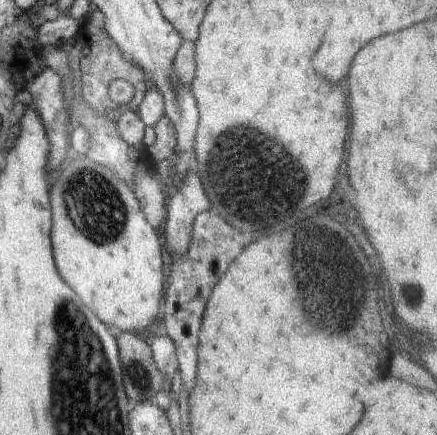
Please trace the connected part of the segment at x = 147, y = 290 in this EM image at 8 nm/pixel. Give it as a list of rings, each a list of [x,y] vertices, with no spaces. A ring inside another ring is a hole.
[[[76,155],[76,160],[58,174],[50,188],[52,204],[52,250],[54,262],[62,280],[82,298],[82,302],[106,324],[116,326],[122,332],[142,336],[152,332],[152,325],[161,316],[167,281],[167,259],[164,254],[161,233],[154,230],[130,188],[118,178],[112,168],[100,166],[87,156]]]

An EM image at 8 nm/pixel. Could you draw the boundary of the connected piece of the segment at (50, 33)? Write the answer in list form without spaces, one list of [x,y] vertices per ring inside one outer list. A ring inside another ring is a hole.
[[[68,15],[58,16],[56,20],[42,22],[41,28],[37,29],[38,42],[40,46],[73,46],[79,28],[79,21]]]

